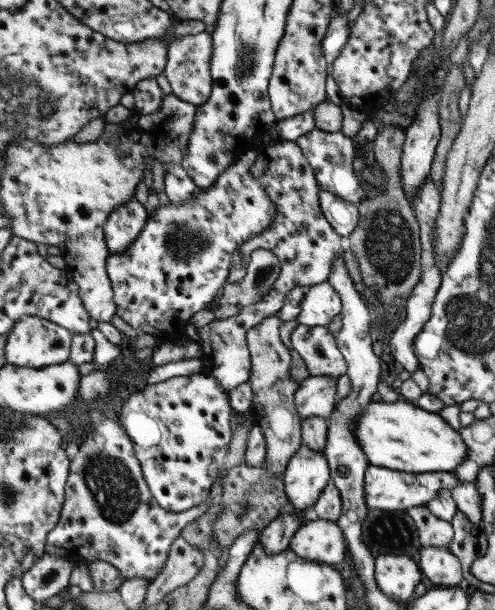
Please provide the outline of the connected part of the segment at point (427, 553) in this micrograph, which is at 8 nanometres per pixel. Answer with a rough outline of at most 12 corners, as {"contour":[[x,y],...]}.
{"contour":[[423,547],[424,577],[443,586],[464,584],[459,559],[448,547]]}

